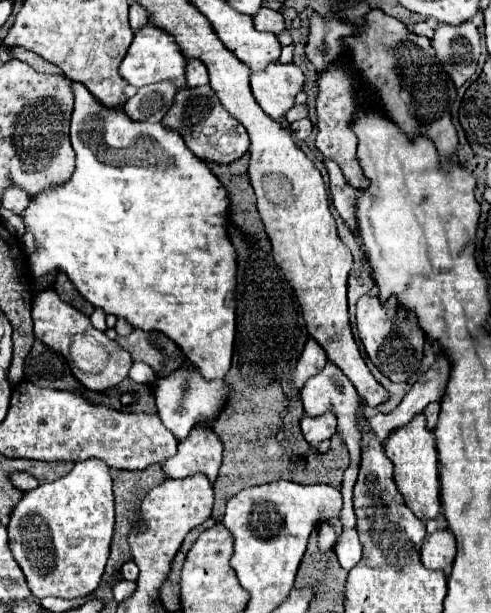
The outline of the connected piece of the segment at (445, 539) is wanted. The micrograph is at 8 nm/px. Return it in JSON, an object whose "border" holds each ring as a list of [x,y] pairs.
{"border":[[[437,530],[427,536],[421,548],[421,562],[431,570],[445,570],[455,560],[455,538],[449,530]]]}

